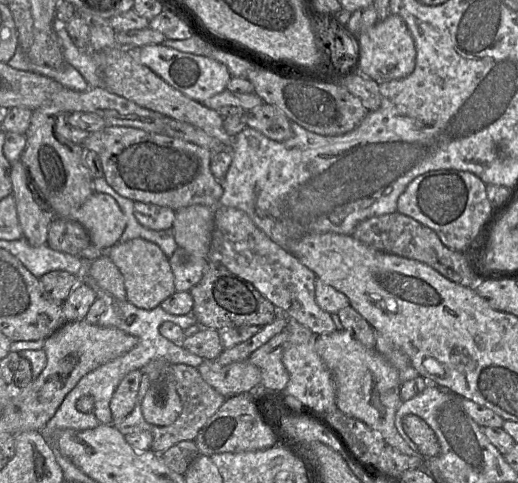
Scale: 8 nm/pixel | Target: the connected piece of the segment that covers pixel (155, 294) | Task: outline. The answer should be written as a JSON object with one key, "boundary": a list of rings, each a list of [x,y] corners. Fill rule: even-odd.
{"boundary":[[[142,238],[118,242],[107,250],[107,256],[122,273],[127,300],[136,307],[153,309],[176,292],[169,258],[157,244]]]}

